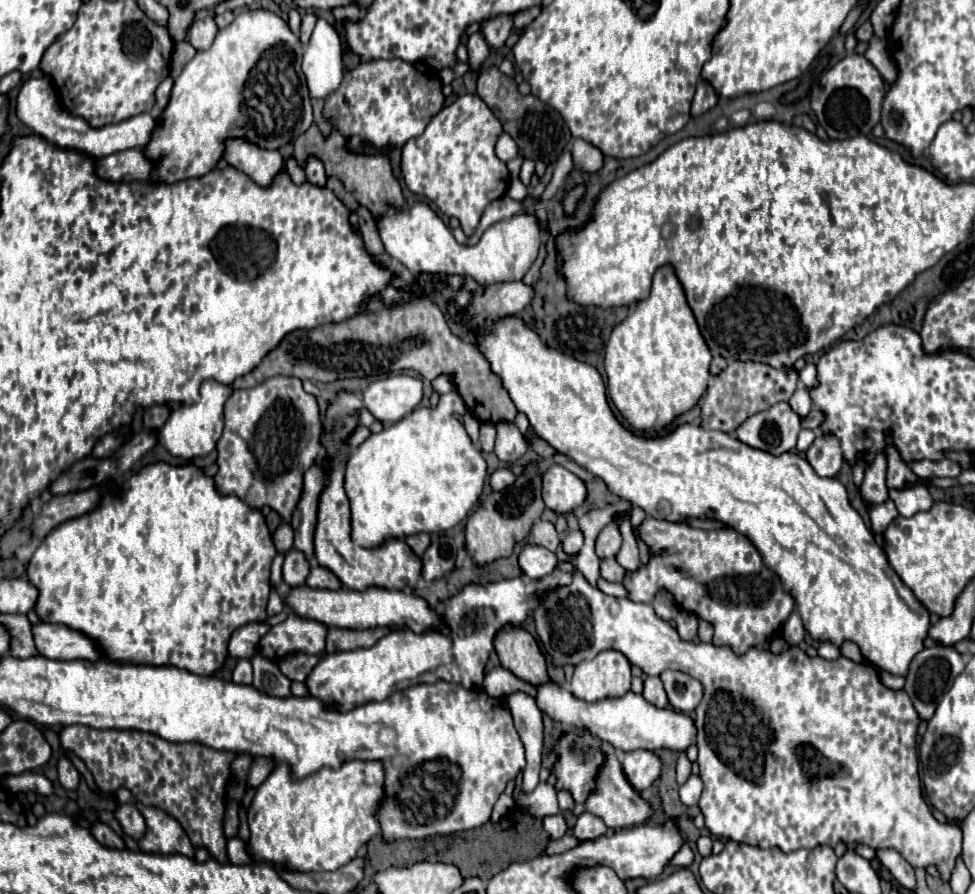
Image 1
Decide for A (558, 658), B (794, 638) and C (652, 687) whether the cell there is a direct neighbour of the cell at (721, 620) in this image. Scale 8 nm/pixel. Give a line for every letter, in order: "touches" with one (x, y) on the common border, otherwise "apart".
A: touches (734, 651)
B: touches (786, 621)
C: apart

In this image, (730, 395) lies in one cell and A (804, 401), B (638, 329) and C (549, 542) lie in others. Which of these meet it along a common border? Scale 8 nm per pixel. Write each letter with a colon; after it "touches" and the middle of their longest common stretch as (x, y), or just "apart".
A: touches (794, 391)
B: touches (705, 392)
C: apart

